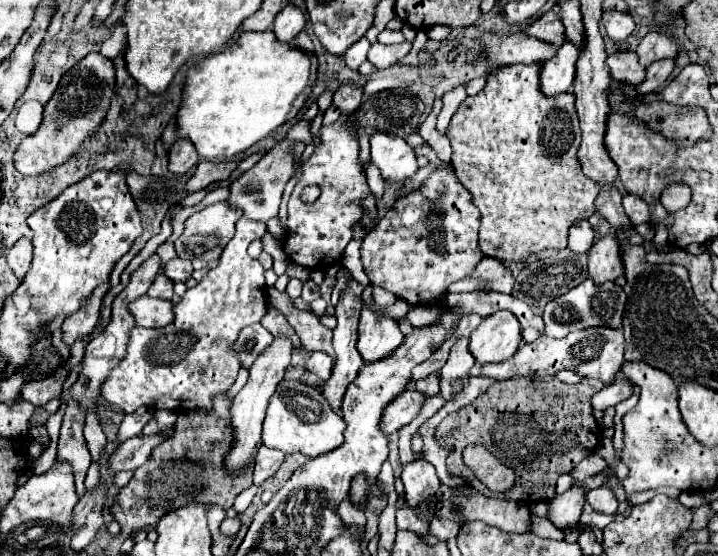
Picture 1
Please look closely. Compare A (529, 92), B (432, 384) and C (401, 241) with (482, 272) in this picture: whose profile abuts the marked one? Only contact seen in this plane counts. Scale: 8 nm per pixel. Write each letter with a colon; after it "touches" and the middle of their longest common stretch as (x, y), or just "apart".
A: touches (493, 257)
B: apart
C: touches (466, 275)

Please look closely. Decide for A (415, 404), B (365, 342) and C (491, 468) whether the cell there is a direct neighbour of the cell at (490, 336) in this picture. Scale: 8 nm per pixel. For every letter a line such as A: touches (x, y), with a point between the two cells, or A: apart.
A: apart
B: apart
C: apart

